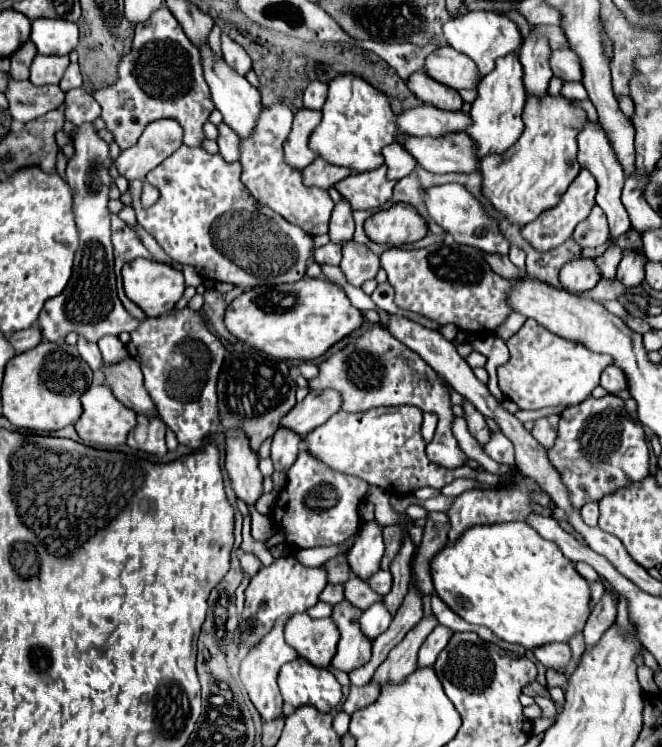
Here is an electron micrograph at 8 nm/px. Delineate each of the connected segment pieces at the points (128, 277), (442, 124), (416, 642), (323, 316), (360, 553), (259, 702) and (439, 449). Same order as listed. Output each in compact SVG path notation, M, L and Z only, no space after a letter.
M147 258L131 260L129 264L123 266L121 276L123 276L125 294L137 306L141 306L147 316L161 316L161 314L169 312L179 302L179 298L183 296L183 290L185 290L183 272L177 270L177 268L173 268L171 264L157 262L157 260L147 260Z
M425 104L397 114L397 128L411 136L441 136L447 132L461 132L469 124L469 114L437 110Z
M429 616L429 618L423 618L405 638L401 644L397 644L391 652L389 652L389 658L377 668L375 676L373 676L373 682L379 684L379 688L383 684L389 684L389 682L395 682L395 684L401 684L405 682L405 678L415 672L417 668L417 652L421 648L421 644L425 642L425 638L429 636L429 632L437 626L437 620L435 616Z
M301 278L293 286L281 284L251 288L243 292L239 298L235 298L225 310L225 326L237 340L279 360L317 360L329 350L329 346L357 330L361 324L363 316L355 306L351 306L345 292L339 286L319 278Z
M375 520L363 522L359 528L359 534L349 550L349 566L351 572L359 578L367 580L373 572L379 570L379 562L383 556L383 526L377 526Z
M281 618L275 628L265 636L265 640L261 640L255 648L249 650L249 654L243 658L241 662L241 682L253 702L253 706L257 708L257 712L261 714L261 720L263 722L269 722L269 720L275 720L277 716L283 714L283 698L281 698L281 692L277 688L277 674L279 674L279 668L285 664L285 662L291 662L297 658L297 652L285 642L283 638L283 624L285 624L287 618Z
M377 324L367 328L361 336L349 340L345 348L337 350L317 366L319 374L309 380L309 390L333 388L335 392L341 394L343 412L355 414L377 406L401 406L401 404L411 404L421 408L423 412L433 412L437 414L439 424L433 442L427 446L429 460L445 468L457 468L467 460L451 430L455 414L445 378L437 376L437 372L433 372L425 364L425 360L421 360L421 356L405 348L405 344L395 340L385 328Z

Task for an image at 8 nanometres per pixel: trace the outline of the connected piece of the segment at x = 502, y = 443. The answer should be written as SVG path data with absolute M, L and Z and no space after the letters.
M493 432L489 444L483 446L483 450L499 464L507 464L507 466L515 466L513 460L513 444L509 444L509 440L501 434L501 432Z

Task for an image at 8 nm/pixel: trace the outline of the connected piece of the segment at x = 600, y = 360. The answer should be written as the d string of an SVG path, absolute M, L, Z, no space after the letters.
M527 320L523 328L509 338L511 356L497 368L501 392L519 406L519 410L541 410L541 408L567 408L577 406L589 398L591 390L599 386L599 374L613 360L605 354L595 354L579 342L565 340L537 322Z

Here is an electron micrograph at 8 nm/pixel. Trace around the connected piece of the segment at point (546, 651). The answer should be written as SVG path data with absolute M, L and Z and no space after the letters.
M553 642L553 644L543 644L541 648L533 650L535 658L545 666L545 668L561 668L569 664L571 660L571 650L567 644Z

